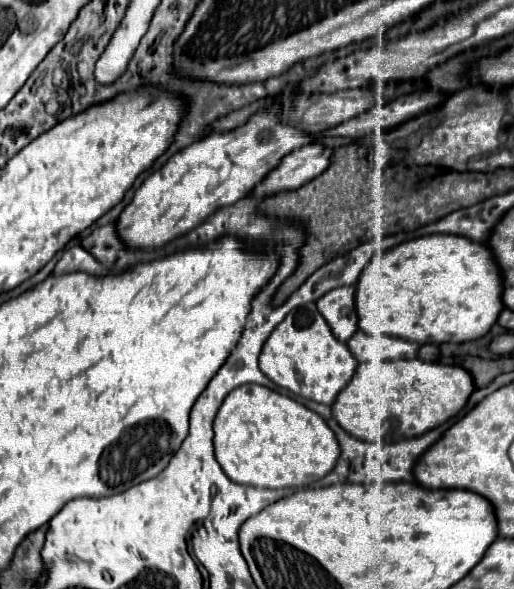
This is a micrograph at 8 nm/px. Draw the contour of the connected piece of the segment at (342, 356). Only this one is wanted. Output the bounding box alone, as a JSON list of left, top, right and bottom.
[260,304,356,406]

